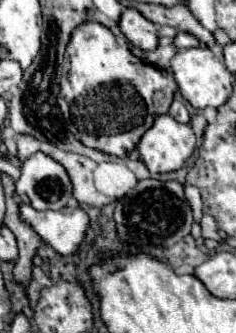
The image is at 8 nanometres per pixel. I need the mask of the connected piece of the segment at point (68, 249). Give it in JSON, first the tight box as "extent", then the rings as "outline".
{"extent":[21,204,89,254],"outline":[[[21,204],[21,218],[33,226],[33,230],[43,238],[45,244],[51,244],[59,254],[73,254],[79,244],[85,240],[89,228],[89,216],[83,208],[65,208],[65,210],[33,210],[29,204]]]}

